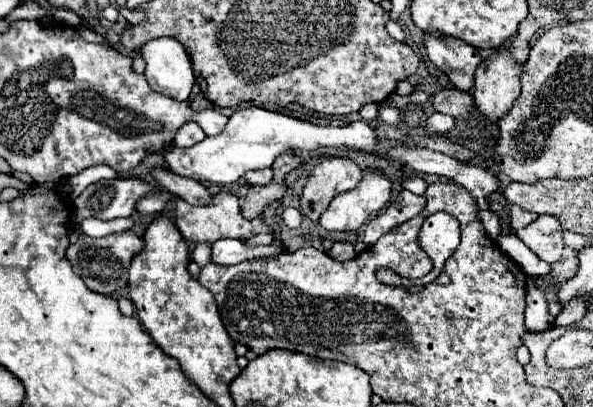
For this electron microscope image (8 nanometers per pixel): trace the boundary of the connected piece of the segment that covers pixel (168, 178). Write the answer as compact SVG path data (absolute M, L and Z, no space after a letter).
M152 168L152 178L170 194L186 200L192 206L206 206L212 202L212 194L196 180L180 178L168 172L166 168Z

